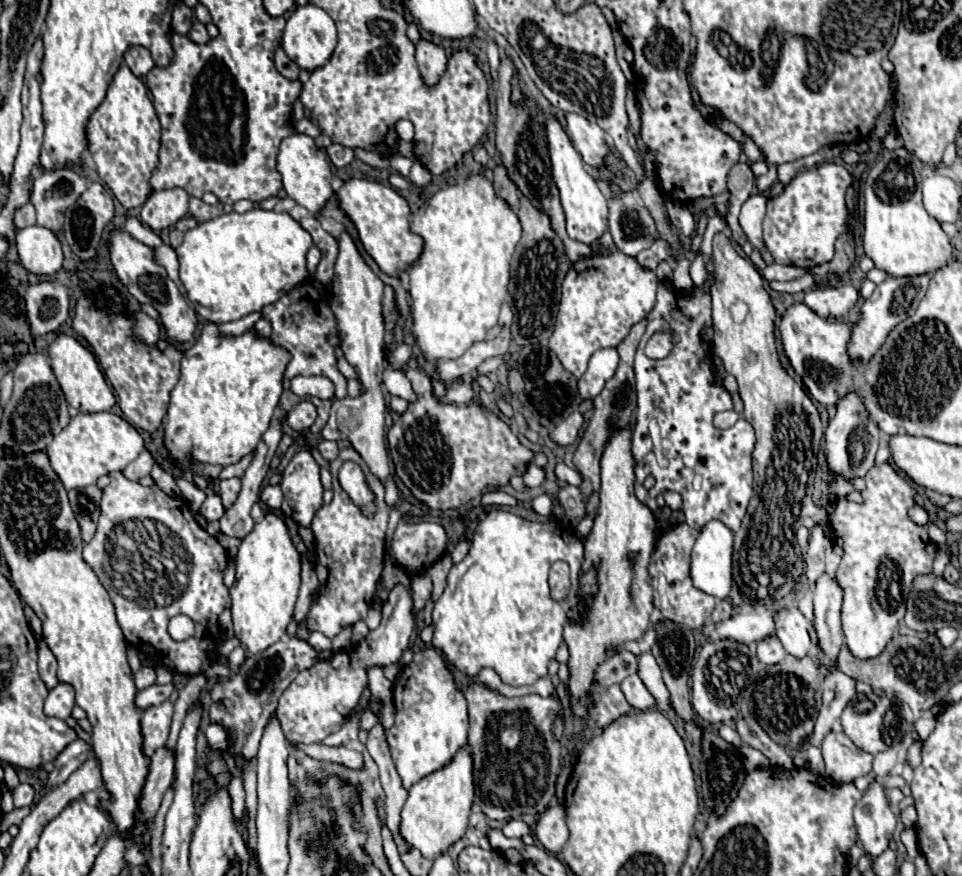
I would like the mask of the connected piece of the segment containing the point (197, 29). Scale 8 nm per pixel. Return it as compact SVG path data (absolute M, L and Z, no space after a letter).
M194 22L194 26L192 26L192 30L190 30L188 38L190 38L190 40L194 40L196 44L208 44L208 42L210 42L210 36L208 36L206 26L204 26L202 22Z

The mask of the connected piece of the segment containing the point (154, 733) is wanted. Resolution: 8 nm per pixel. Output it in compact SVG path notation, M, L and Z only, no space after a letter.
M170 700L150 706L142 714L142 736L144 736L144 754L152 756L156 748L164 746L170 734L174 706Z

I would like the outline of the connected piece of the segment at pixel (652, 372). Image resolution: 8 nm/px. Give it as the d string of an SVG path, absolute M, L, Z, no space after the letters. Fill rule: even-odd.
M712 260L706 262L706 282L702 288L694 288L690 294L678 292L672 286L660 282L658 284L658 296L656 296L656 306L652 308L652 312L648 314L648 326L646 332L640 340L638 352L636 352L636 360L634 360L634 372L636 372L636 394L638 394L638 410L636 410L636 426L632 430L632 456L634 456L634 474L636 474L636 482L634 482L634 492L636 498L646 504L650 510L662 508L664 506L664 492L672 490L678 492L684 498L684 514L686 514L686 524L690 528L702 530L708 522L712 520L720 520L722 524L726 524L732 532L738 532L740 522L746 514L748 502L752 498L752 450L756 444L754 438L754 428L740 418L738 420L738 434L722 434L714 424L712 418L716 412L722 410L730 410L732 408L732 400L730 394L726 392L726 388L720 388L714 384L714 374L712 374L712 356L710 350L704 346L702 340L702 330L712 326L712 316L710 316L710 308L712 308L712 300L710 300L710 288L714 286L714 276L712 276ZM668 328L674 336L676 336L676 348L672 350L672 356L664 358L664 360L650 360L644 354L644 346L650 340L650 336L654 332L660 332ZM650 420L658 420L660 422L660 438L662 438L662 458L666 460L666 464L658 462L656 454L654 454L654 446L652 446L652 438L648 434L648 424ZM652 474L656 478L656 484L652 490L646 490L642 486L644 478Z

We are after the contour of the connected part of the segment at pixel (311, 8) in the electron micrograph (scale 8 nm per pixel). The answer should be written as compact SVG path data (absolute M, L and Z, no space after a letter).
M314 4L296 8L286 22L284 36L282 36L282 48L284 48L286 56L298 64L300 70L314 72L316 68L322 68L330 60L330 56L336 48L336 26L334 26L332 18Z

